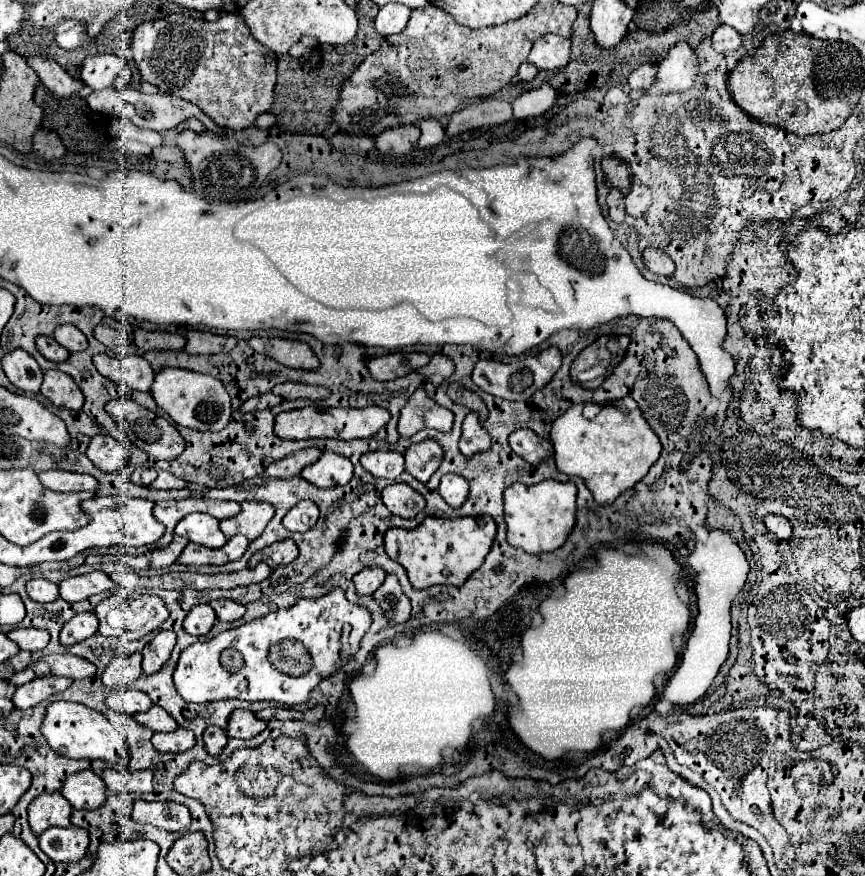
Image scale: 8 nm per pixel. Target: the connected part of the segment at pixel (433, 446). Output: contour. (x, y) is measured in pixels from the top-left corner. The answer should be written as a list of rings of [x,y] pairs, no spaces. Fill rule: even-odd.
[[[426,439],[418,445],[412,445],[406,453],[406,471],[416,477],[422,483],[428,483],[428,479],[434,475],[434,471],[440,467],[444,459],[442,447],[434,439]]]

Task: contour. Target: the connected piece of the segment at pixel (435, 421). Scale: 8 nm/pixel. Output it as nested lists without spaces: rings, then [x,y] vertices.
[[[418,389],[410,395],[408,403],[404,405],[398,421],[398,433],[402,437],[412,437],[424,427],[432,427],[438,431],[450,431],[452,429],[454,415],[452,411],[436,405],[424,389]]]

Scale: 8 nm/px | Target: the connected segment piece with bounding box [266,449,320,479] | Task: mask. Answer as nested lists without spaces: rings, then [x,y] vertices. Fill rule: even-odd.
[[[302,449],[302,451],[296,451],[276,463],[272,463],[268,469],[266,469],[266,475],[268,477],[274,477],[274,479],[286,479],[286,477],[294,477],[294,475],[300,475],[300,471],[318,461],[320,457],[320,449]]]

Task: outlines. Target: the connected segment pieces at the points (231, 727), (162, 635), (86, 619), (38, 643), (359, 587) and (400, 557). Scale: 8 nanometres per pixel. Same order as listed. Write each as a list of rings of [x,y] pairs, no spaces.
[[[236,709],[232,711],[228,719],[228,737],[238,737],[238,739],[252,739],[258,733],[266,729],[266,721],[256,719],[256,715],[250,709]]]
[[[160,631],[144,649],[144,661],[142,669],[146,675],[152,675],[162,669],[162,665],[170,659],[170,653],[176,645],[176,633],[174,631]]]
[[[94,611],[78,613],[70,621],[66,621],[66,625],[62,627],[60,641],[64,645],[74,645],[74,643],[80,643],[80,641],[88,639],[96,631],[98,631],[98,619],[96,619]]]
[[[24,627],[12,629],[12,631],[8,633],[8,637],[10,637],[14,643],[18,643],[20,649],[26,649],[26,651],[40,651],[40,649],[44,649],[44,647],[48,645],[48,641],[50,641],[48,631],[44,631],[44,629],[24,629]]]
[[[368,567],[362,569],[356,577],[354,577],[354,585],[356,585],[356,593],[360,597],[364,595],[372,595],[386,579],[386,571],[380,567]]]
[[[426,517],[416,529],[388,529],[384,537],[386,553],[398,561],[416,589],[432,585],[464,585],[464,581],[484,563],[496,537],[496,521],[486,517],[440,519]]]

